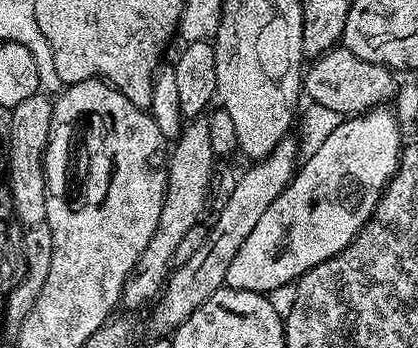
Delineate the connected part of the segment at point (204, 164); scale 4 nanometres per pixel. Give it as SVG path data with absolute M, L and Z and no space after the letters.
M192 119L170 149L167 162L167 189L161 206L161 218L157 222L157 230L153 230L153 238L149 238L149 246L145 246L141 258L125 282L121 297L124 309L139 308L147 303L150 305L162 293L163 285L172 271L172 260L181 238L194 224L204 219L203 211L208 211L211 176L216 167L217 157L209 142L209 130L202 119Z

